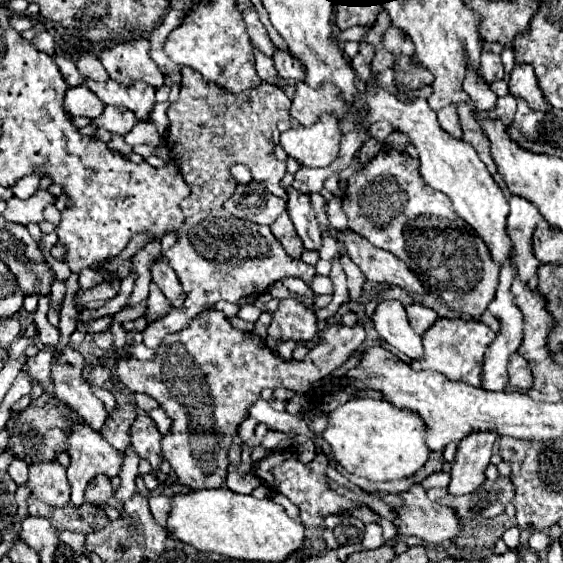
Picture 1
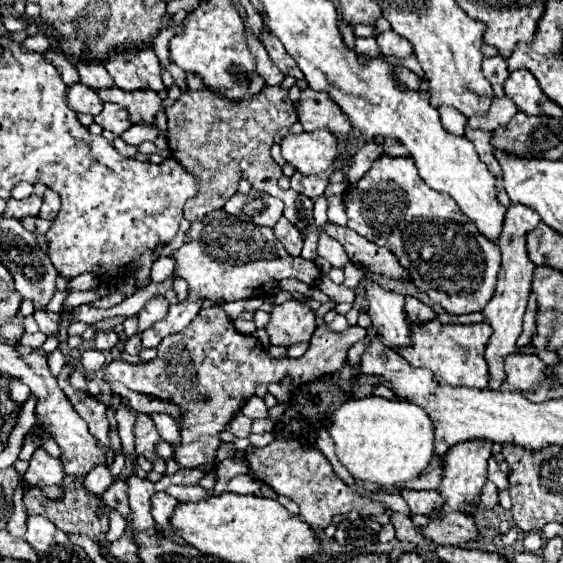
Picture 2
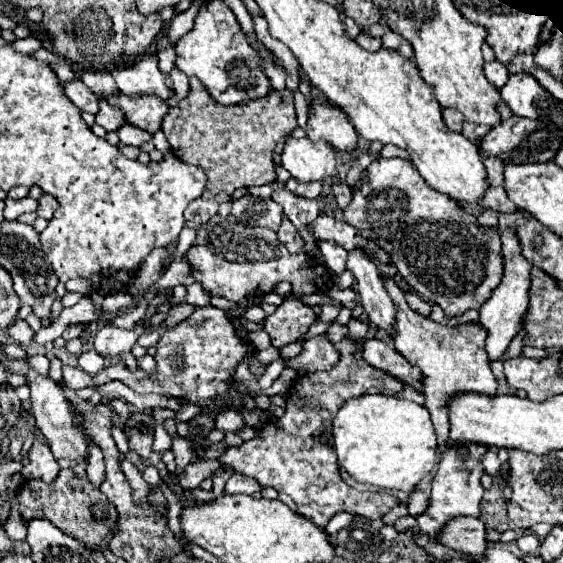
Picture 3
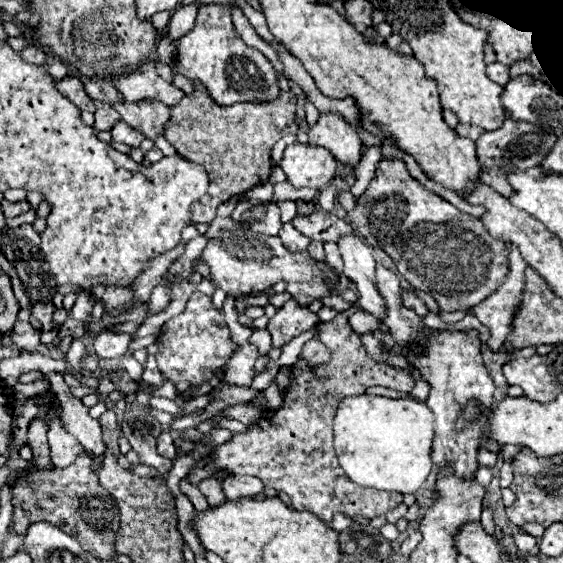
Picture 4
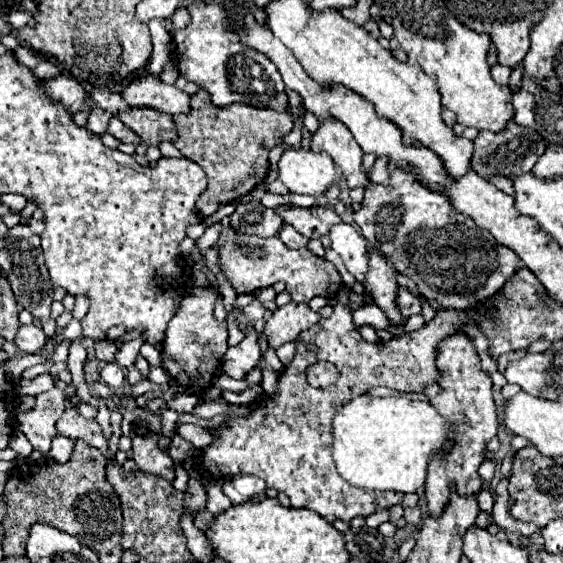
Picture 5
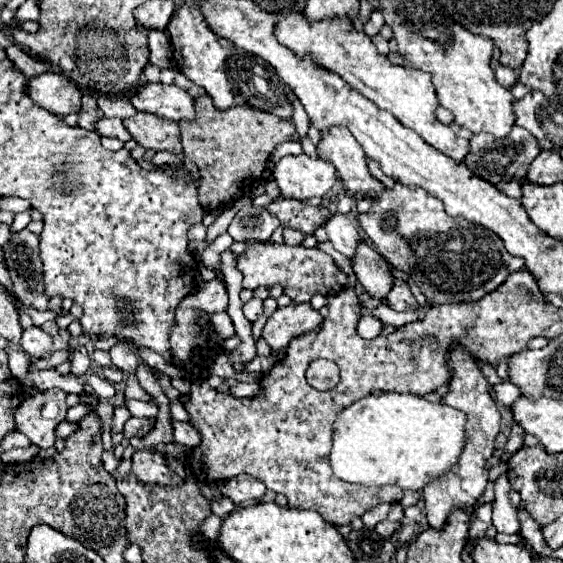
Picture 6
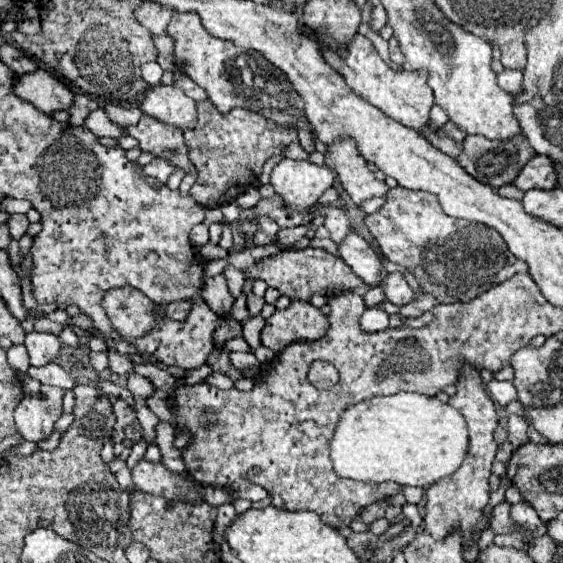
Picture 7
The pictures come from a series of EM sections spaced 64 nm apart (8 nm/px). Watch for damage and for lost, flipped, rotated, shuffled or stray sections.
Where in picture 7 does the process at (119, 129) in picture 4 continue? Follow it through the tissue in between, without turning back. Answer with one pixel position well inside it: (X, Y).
(97, 122)

